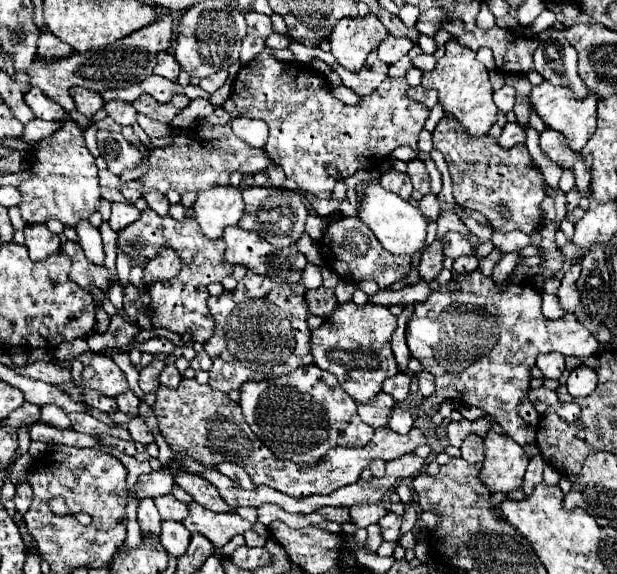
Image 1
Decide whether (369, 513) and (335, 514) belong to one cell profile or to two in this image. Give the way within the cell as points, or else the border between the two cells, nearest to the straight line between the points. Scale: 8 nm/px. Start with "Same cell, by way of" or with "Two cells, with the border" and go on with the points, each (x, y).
Two cells, with the border (341, 525), (344, 524), (345, 521), (348, 521), (349, 509)

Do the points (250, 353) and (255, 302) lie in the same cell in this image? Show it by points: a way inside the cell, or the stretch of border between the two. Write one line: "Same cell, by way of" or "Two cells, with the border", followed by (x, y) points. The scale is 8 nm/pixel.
Same cell, by way of (252, 328)

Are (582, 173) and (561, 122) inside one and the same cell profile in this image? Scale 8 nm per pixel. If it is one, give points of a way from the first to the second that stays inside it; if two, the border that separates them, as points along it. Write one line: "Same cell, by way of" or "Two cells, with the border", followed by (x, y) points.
Two cells, with the border (546, 128), (552, 129), (561, 135), (568, 148), (571, 148), (574, 152), (581, 153)

